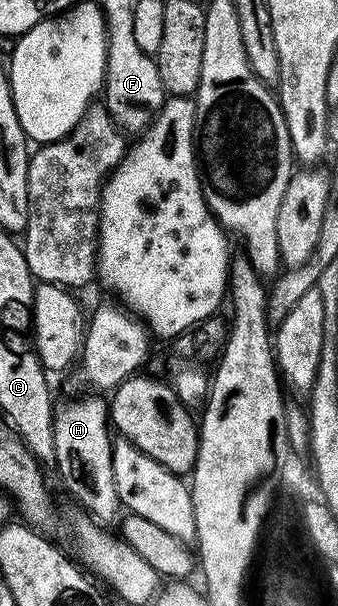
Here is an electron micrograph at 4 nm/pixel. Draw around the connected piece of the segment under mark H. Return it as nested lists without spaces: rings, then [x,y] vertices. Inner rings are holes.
[[[100,395],[85,396],[82,400],[69,400],[53,414],[55,438],[55,471],[61,475],[65,488],[86,508],[88,515],[102,525],[116,521],[122,515],[123,505],[119,490],[115,490],[113,469],[113,442],[109,406]]]

